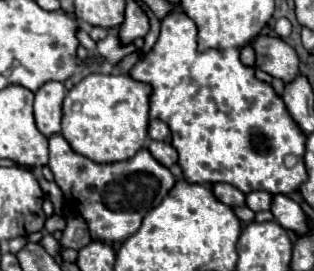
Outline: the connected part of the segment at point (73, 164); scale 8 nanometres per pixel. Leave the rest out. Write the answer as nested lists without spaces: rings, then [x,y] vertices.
[[[62,134],[50,136],[48,166],[56,184],[62,188],[64,198],[86,218],[92,238],[100,238],[104,242],[122,242],[132,236],[140,228],[146,212],[158,206],[176,182],[172,172],[162,166],[146,148],[138,150],[136,156],[128,160],[98,164],[74,152]]]

